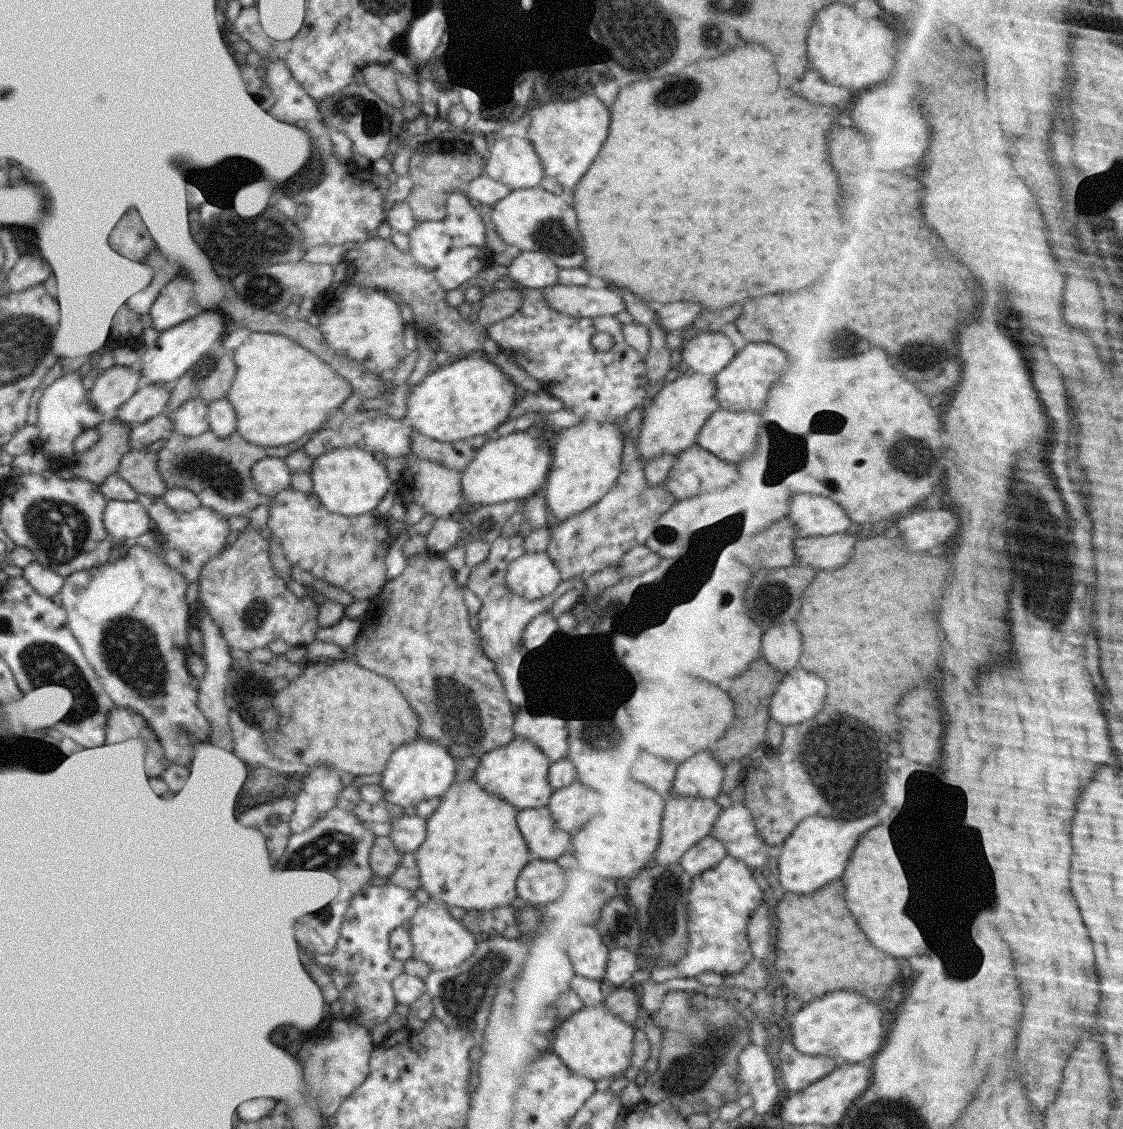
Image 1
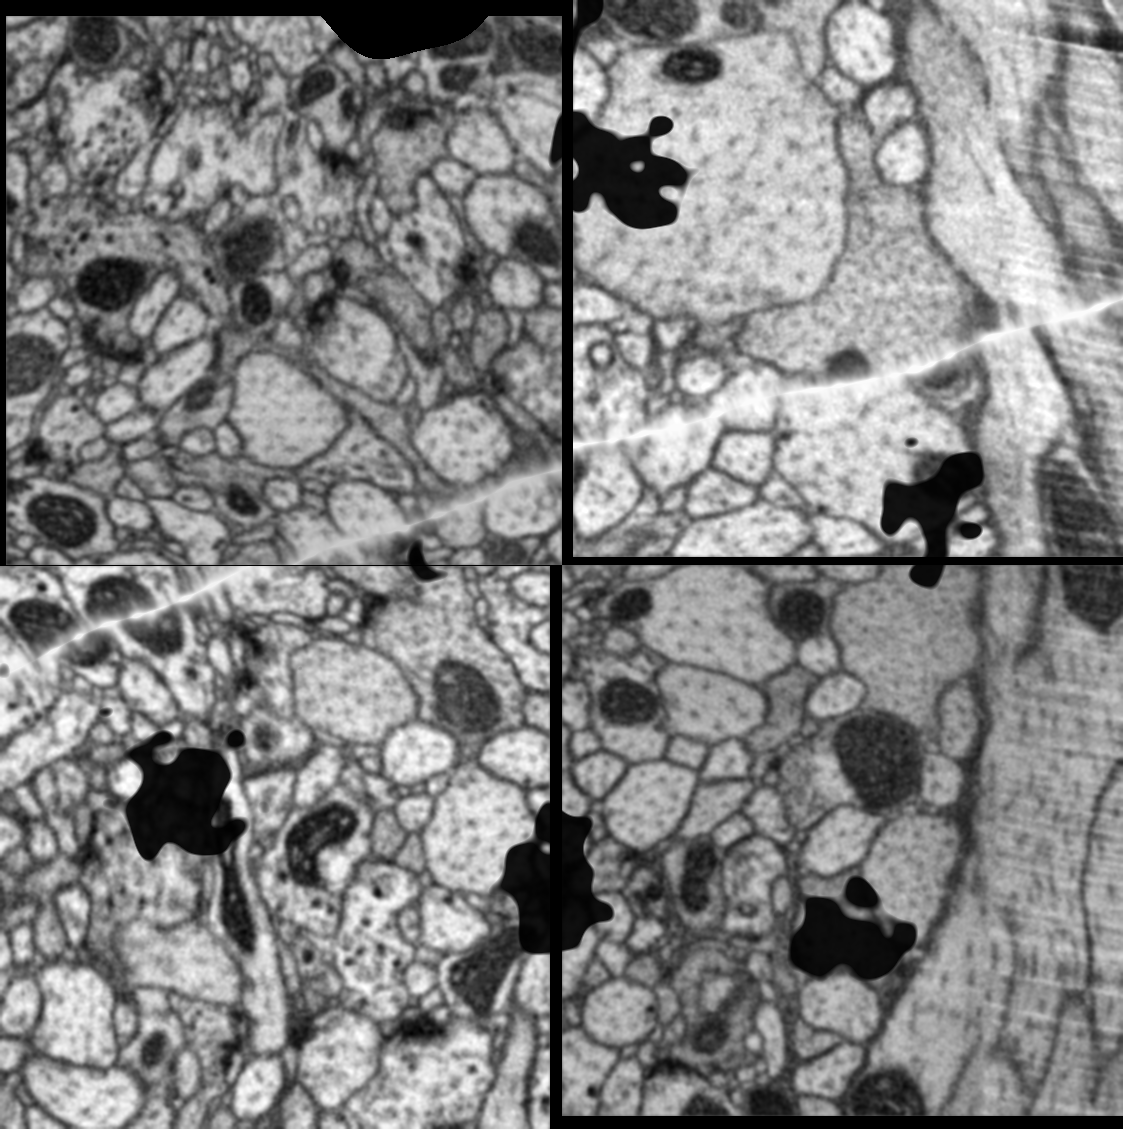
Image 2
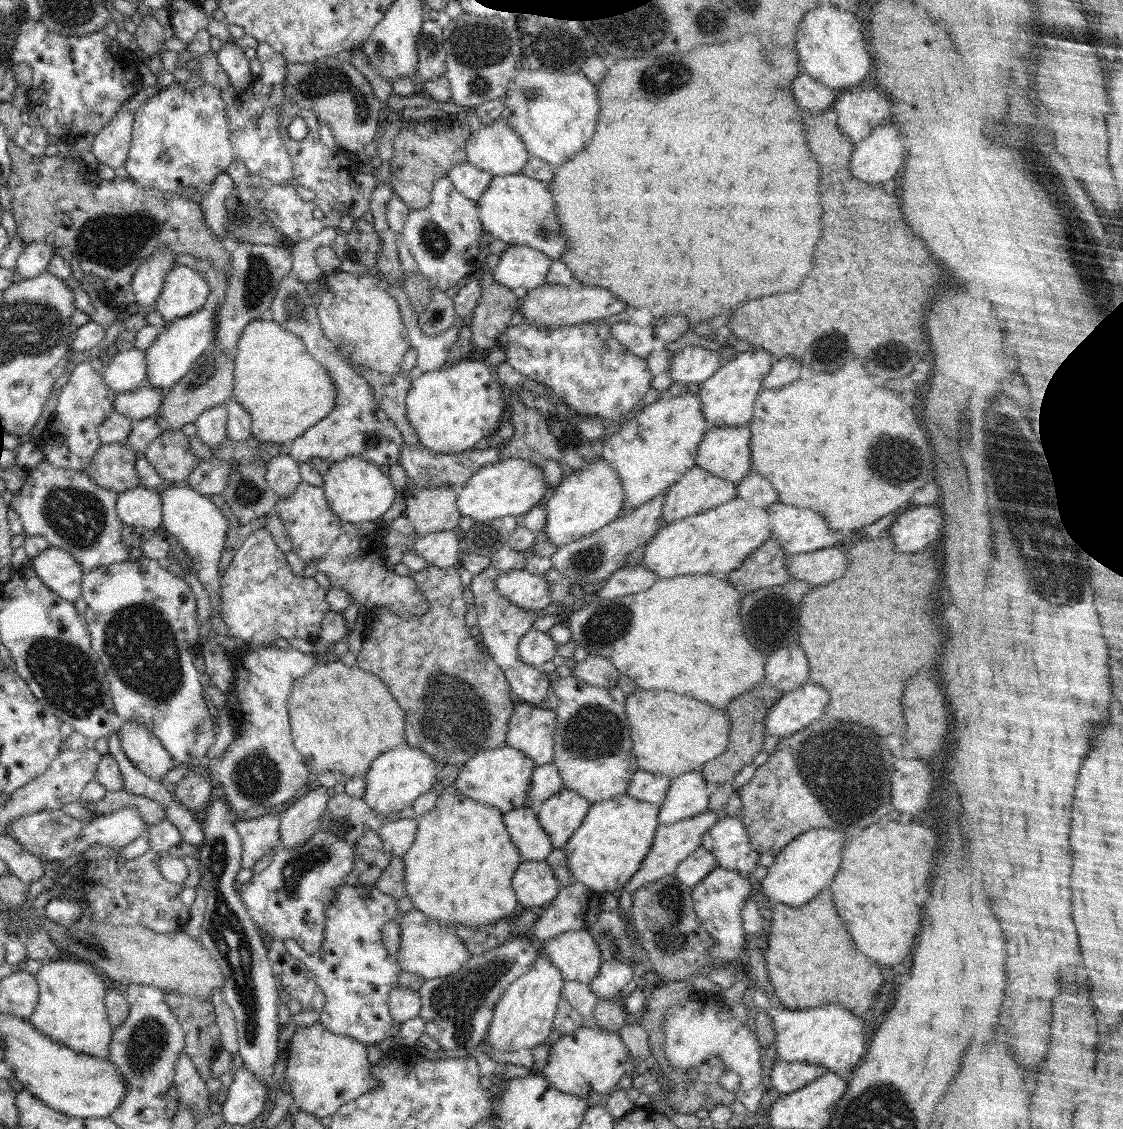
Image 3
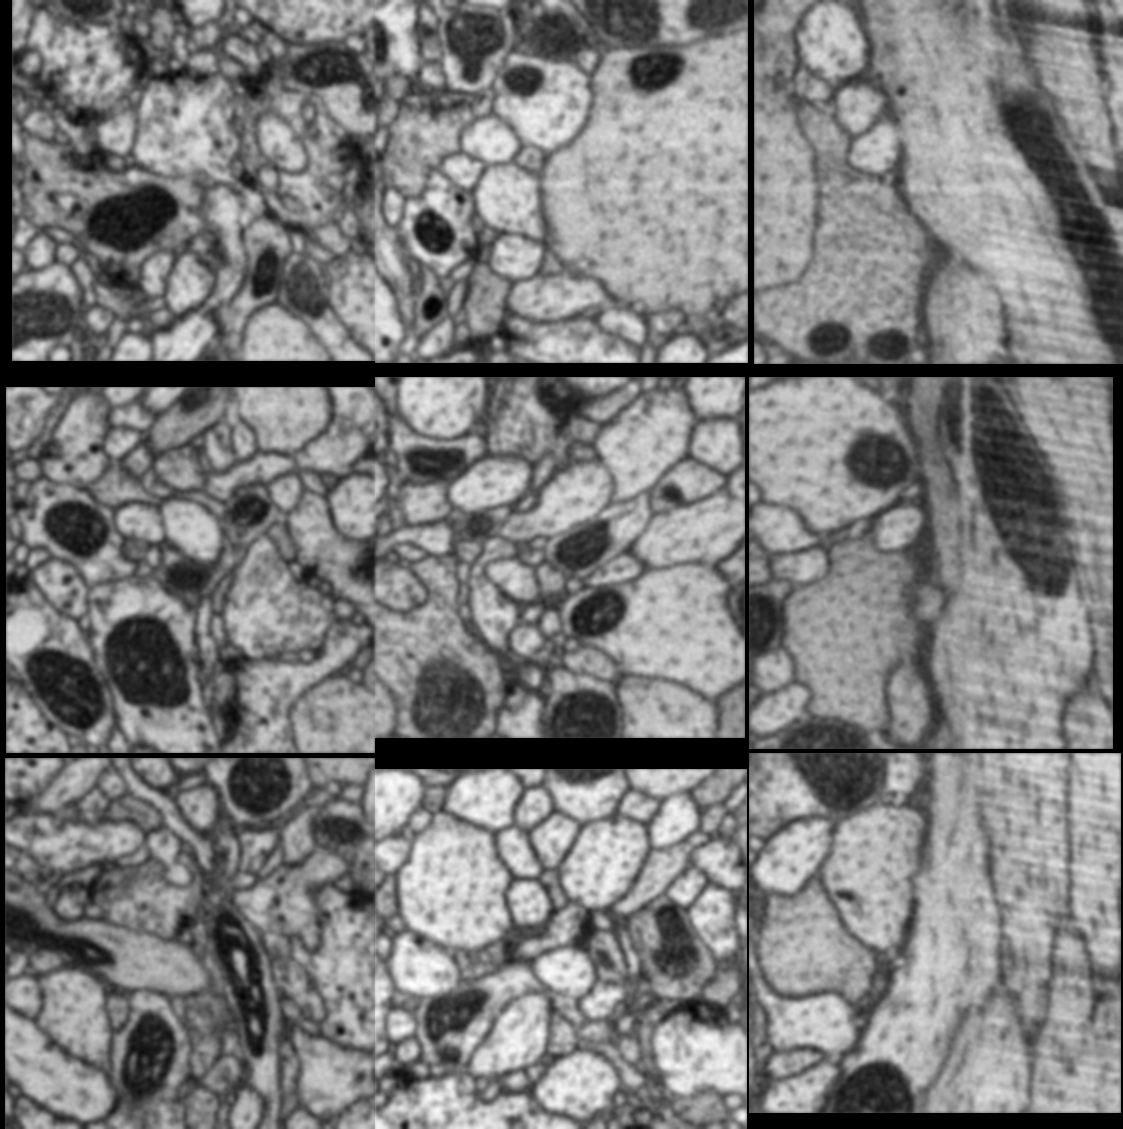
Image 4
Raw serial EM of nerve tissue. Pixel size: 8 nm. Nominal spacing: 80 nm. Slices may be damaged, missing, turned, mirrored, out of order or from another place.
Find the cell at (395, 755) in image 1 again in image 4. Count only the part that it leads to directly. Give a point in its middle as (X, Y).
(387, 799)

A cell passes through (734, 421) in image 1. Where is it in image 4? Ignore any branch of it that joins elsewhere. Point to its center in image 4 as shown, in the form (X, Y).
(717, 442)

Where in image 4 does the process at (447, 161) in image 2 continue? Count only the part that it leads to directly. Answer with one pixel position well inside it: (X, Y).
(465, 170)

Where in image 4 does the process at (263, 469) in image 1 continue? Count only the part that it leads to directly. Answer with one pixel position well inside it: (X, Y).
(286, 491)

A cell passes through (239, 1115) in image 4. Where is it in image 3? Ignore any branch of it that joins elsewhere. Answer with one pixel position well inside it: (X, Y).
(247, 1095)

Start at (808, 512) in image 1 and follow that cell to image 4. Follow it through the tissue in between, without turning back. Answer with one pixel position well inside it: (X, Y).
(780, 530)

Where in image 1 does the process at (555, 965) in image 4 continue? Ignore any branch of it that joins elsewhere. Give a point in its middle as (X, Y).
(589, 953)

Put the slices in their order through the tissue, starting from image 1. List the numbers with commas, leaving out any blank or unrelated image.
1, 2, 3, 4

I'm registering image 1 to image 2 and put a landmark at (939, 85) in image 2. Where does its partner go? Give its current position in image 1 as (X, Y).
(932, 75)

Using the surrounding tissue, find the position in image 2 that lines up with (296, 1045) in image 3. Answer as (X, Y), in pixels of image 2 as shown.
(307, 1037)

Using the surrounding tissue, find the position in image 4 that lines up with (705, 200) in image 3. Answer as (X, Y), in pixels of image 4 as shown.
(704, 186)

